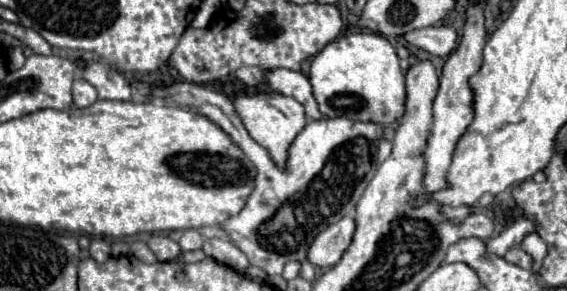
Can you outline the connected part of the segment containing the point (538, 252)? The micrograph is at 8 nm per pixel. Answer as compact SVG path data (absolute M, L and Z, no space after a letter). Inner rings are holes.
M530 233L530 235L522 241L522 249L534 259L534 271L540 271L542 259L546 257L546 243L538 237L538 233Z

